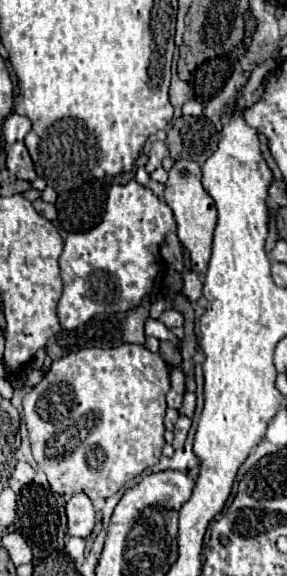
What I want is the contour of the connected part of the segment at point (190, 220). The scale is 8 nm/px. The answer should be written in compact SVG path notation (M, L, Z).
M177 160L173 164L173 168L169 170L169 180L165 184L165 202L173 210L179 240L191 252L193 270L199 274L205 274L209 256L211 256L211 246L213 246L213 230L217 224L217 210L215 210L211 196L201 186L201 168L195 162Z

